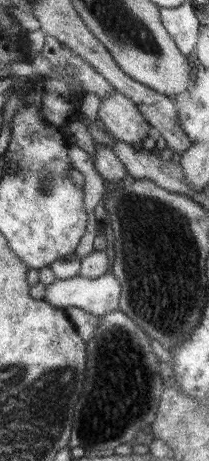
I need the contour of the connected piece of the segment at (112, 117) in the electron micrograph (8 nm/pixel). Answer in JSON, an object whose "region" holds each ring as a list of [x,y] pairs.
{"region":[[[114,88],[101,99],[98,110],[100,125],[117,141],[133,144],[151,136],[152,126],[146,117],[131,99]]]}

